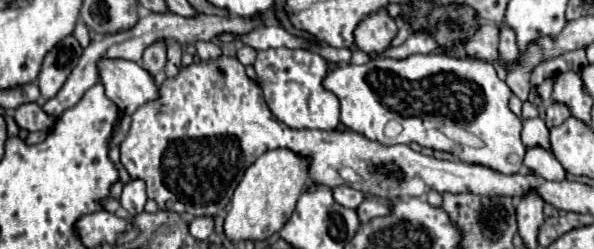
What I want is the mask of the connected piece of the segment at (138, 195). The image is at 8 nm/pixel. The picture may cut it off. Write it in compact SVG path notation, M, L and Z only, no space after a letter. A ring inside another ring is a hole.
M134 178L128 184L124 184L120 204L130 214L140 214L144 210L144 204L146 204L146 184L144 184L144 180Z

